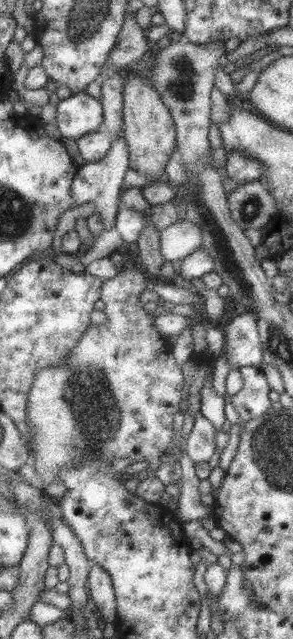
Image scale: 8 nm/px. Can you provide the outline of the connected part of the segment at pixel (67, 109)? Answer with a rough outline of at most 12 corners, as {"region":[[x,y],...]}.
{"region":[[74,92],[56,106],[61,137],[101,129],[99,98]]}

